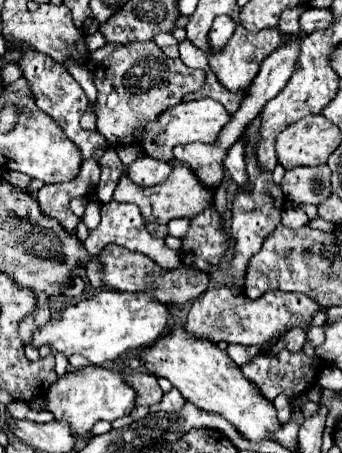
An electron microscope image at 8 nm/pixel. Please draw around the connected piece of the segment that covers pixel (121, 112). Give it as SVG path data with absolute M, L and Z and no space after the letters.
M148 40L118 46L108 54L94 70L94 84L98 90L96 130L110 146L126 146L138 144L144 126L156 120L160 112L180 104L186 94L200 90L204 86L204 72L184 66L178 58L168 58L152 40Z

